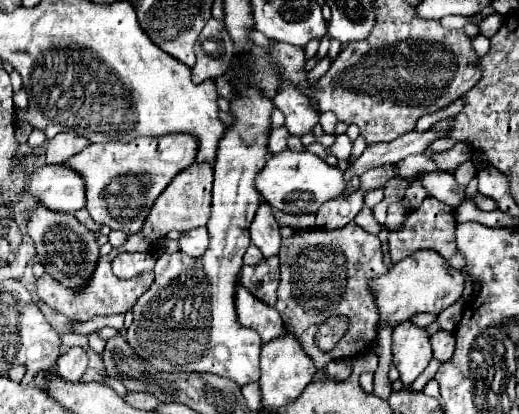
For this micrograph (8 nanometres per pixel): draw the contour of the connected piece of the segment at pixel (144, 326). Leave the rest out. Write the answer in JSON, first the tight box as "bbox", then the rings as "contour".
{"bbox":[127,84,273,386],"contour":[[[247,84],[235,86],[239,92],[239,100],[231,102],[231,112],[237,122],[225,132],[217,150],[215,182],[213,182],[213,210],[207,222],[209,230],[209,248],[203,256],[191,258],[183,252],[175,254],[159,254],[155,262],[155,280],[151,288],[135,302],[133,306],[133,324],[127,330],[127,342],[145,362],[155,366],[161,372],[211,372],[223,378],[237,382],[239,386],[259,380],[259,352],[261,338],[257,332],[241,326],[237,322],[237,314],[233,310],[233,292],[243,266],[243,256],[249,238],[249,224],[257,208],[261,206],[261,194],[255,188],[255,178],[263,170],[267,162],[267,132],[271,130],[271,112],[273,102],[265,100],[257,88],[247,88]]]}

